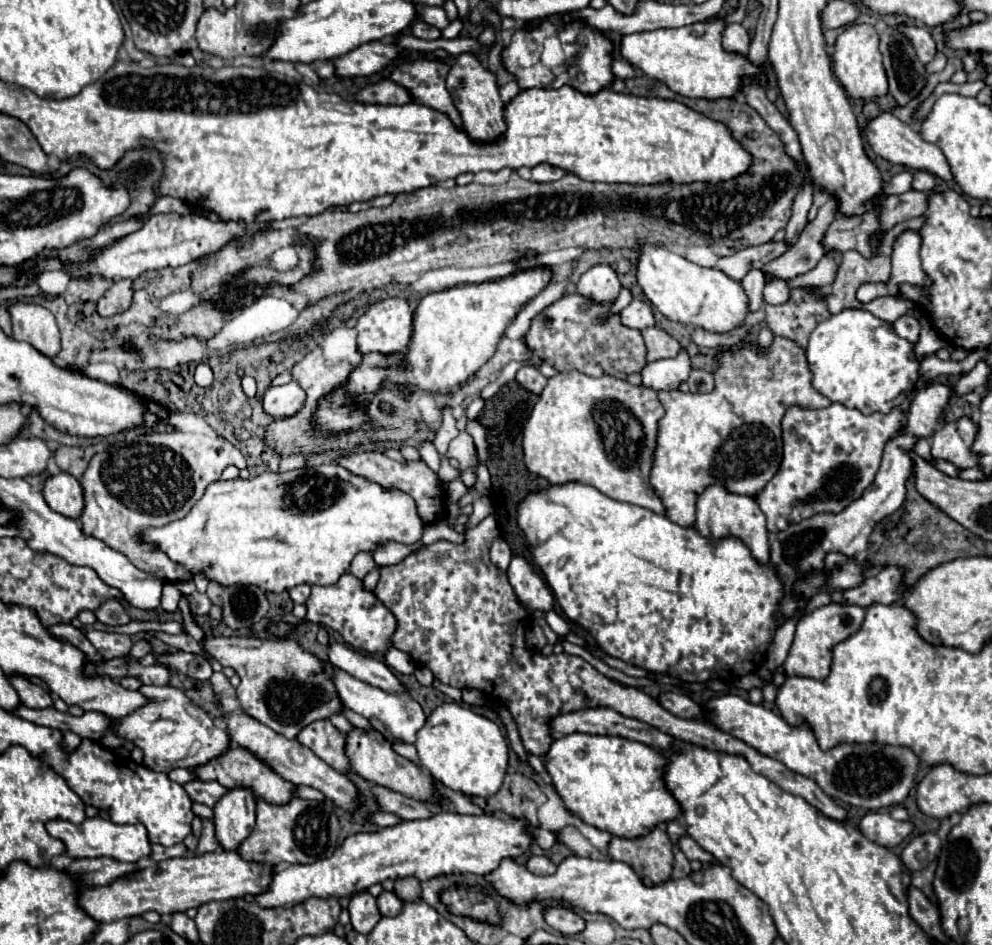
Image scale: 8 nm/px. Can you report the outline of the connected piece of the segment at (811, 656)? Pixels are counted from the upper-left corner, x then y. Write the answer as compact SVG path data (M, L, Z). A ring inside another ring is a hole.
M832 600L830 604L814 610L812 614L804 616L798 626L796 626L796 636L792 642L792 648L788 652L788 658L784 662L786 676L808 676L822 680L830 672L830 662L832 662L832 648L846 640L850 634L858 632L862 626L866 610L856 606L856 604L842 604L838 600Z

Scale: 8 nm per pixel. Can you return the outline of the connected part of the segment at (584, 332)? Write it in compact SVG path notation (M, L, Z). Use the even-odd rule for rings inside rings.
M570 294L554 304L546 306L534 320L526 334L526 342L534 356L554 366L558 372L578 370L586 376L610 374L614 378L626 378L632 372L640 372L646 364L646 346L640 330L632 330L620 324L618 316L610 316L606 324L598 324L598 314L608 312L608 304L596 304L580 294Z

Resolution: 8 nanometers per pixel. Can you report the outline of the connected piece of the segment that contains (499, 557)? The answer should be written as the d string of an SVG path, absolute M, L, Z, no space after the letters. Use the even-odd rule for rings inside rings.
M496 538L496 540L492 542L490 558L492 558L492 562L494 562L498 568L502 568L502 570L508 568L510 558L512 558L512 552L510 552L510 546L506 544L504 538Z

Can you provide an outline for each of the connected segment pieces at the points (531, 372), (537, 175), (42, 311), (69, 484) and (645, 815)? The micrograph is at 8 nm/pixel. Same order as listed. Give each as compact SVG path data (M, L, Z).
M524 366L524 368L520 368L518 374L516 374L516 380L518 380L526 390L530 390L530 392L534 392L534 394L540 394L540 392L544 390L544 384L548 384L548 378L544 378L544 376L540 374L540 370L534 368L534 366Z
M538 164L532 168L532 182L556 182L566 174L566 170L556 168L552 164Z
M16 304L10 308L10 316L14 340L32 344L50 360L60 354L60 332L50 310L38 304Z
M66 472L50 476L42 488L42 494L44 494L46 504L54 512L60 512L68 518L78 518L84 508L80 482Z
M580 732L552 740L544 756L552 786L566 808L582 822L622 838L644 836L658 822L674 820L680 814L676 798L666 790L662 780L666 762L664 754L642 742Z

